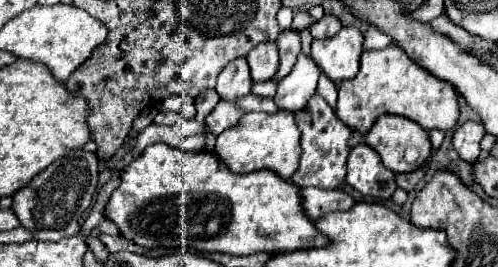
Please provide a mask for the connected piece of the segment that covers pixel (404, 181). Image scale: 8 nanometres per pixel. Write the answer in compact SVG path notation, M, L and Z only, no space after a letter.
M417 170L417 172L411 172L411 174L397 174L397 184L405 192L413 192L423 176L425 176L425 170Z

